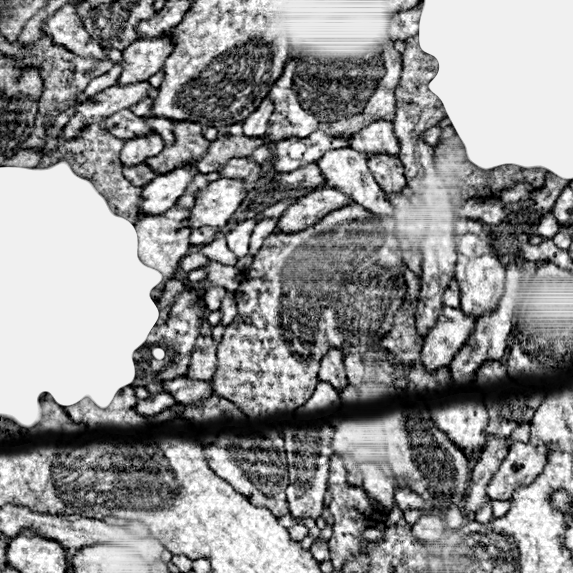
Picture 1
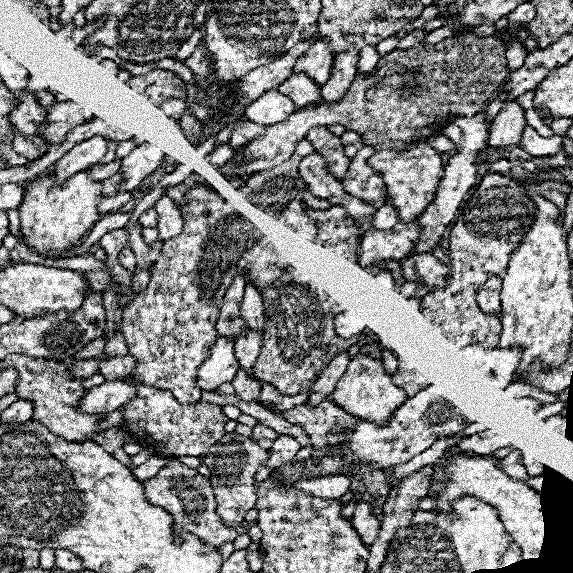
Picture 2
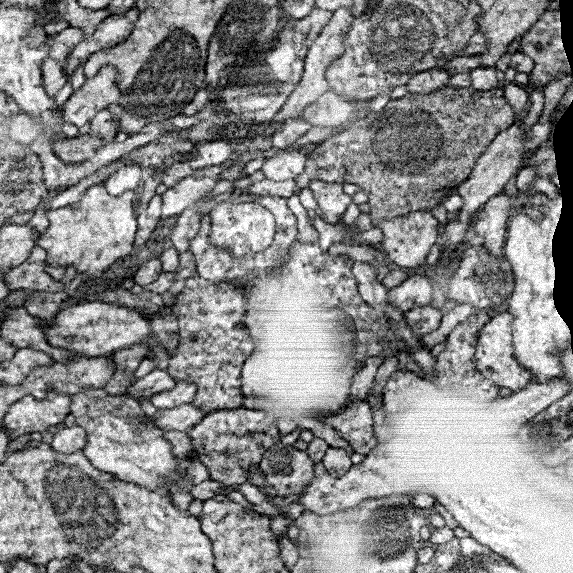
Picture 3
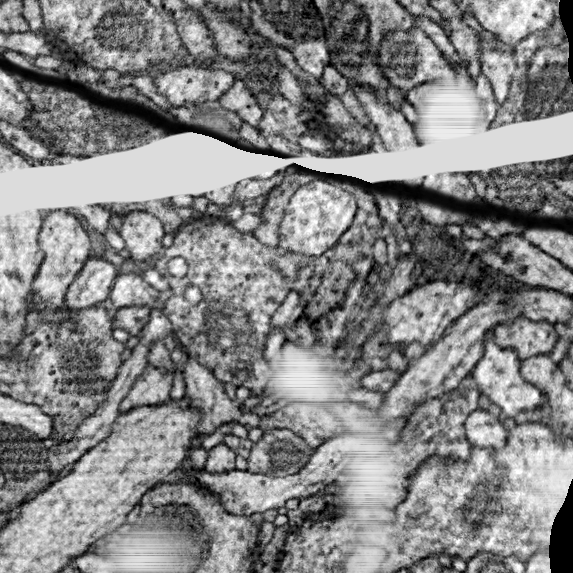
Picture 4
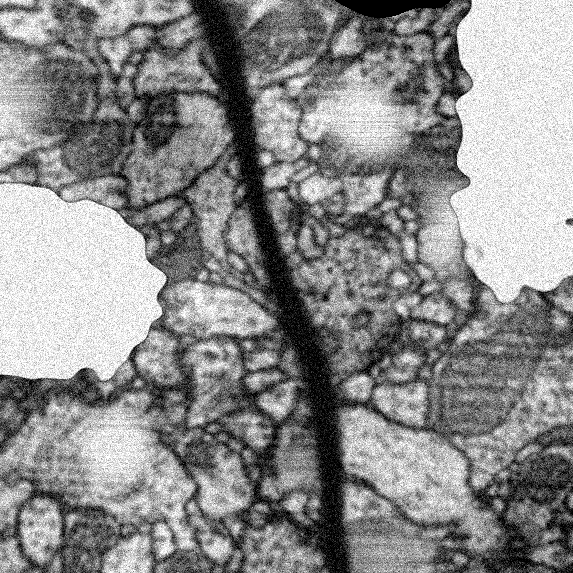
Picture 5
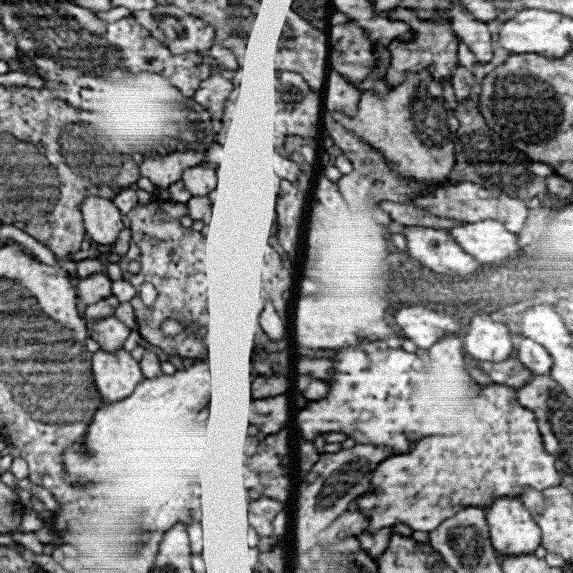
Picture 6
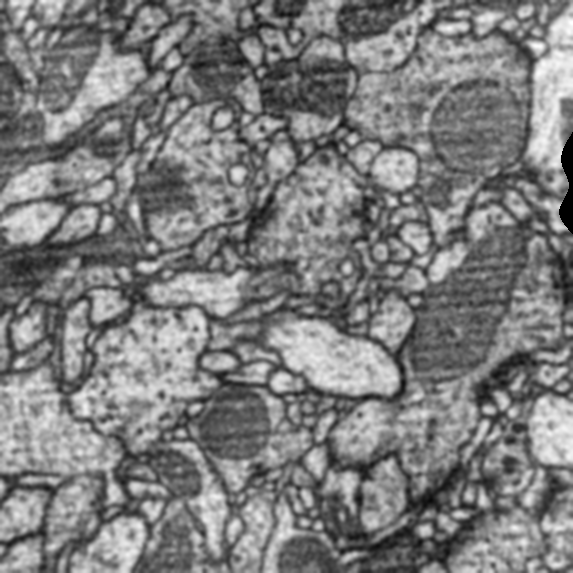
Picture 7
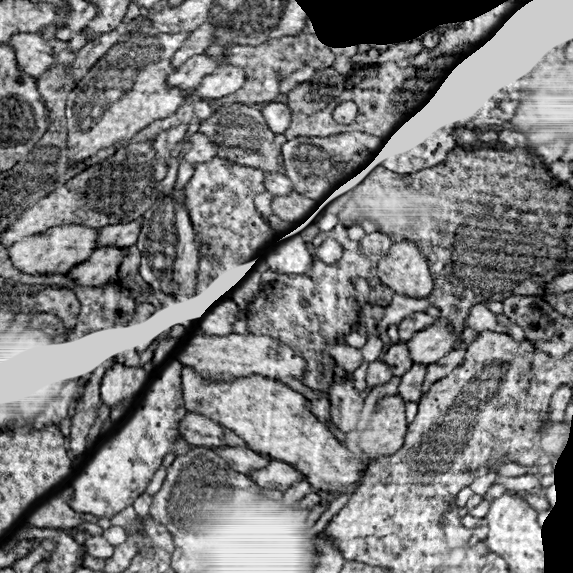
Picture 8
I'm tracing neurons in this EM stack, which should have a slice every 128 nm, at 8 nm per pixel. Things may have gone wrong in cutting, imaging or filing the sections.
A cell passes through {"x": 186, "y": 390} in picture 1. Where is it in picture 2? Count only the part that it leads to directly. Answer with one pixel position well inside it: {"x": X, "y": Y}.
{"x": 113, "y": 368}

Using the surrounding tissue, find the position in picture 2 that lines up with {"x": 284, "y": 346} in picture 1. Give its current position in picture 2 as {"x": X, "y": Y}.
{"x": 191, "y": 315}

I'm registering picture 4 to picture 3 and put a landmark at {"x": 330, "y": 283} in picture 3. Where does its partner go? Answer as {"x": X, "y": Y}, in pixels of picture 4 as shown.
{"x": 221, "y": 283}

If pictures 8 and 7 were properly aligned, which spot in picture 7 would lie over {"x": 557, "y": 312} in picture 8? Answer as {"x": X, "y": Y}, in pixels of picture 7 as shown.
{"x": 551, "y": 175}

